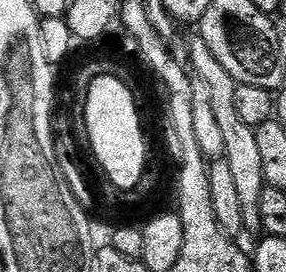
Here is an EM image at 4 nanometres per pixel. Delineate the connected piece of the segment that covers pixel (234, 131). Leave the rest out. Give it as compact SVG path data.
M194 36L190 42L188 66L193 77L204 84L204 88L212 100L212 113L216 116L216 124L220 127L220 133L224 139L222 158L228 164L228 169L232 171L232 177L240 195L240 208L244 208L244 227L247 231L261 231L260 192L267 184L264 180L264 171L260 169L260 148L256 144L254 127L244 124L244 120L240 120L240 116L236 112L238 83L232 76L228 76L227 70L218 63L216 56L212 56L212 52L208 52L208 44L204 44L204 40L200 36Z

